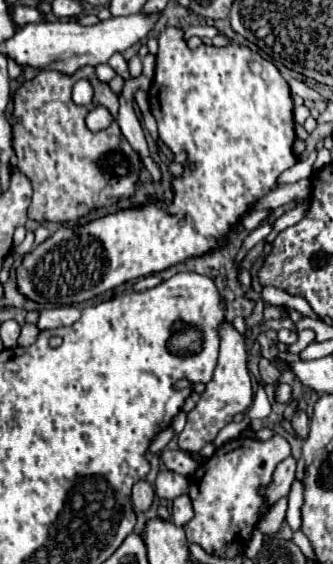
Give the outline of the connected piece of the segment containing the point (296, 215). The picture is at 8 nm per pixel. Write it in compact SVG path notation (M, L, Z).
M304 203L299 205L298 207L284 213L281 217L276 219L272 231L266 238L266 242L272 243L279 232L284 230L289 226L293 226L298 223L304 216L308 210L308 203Z

